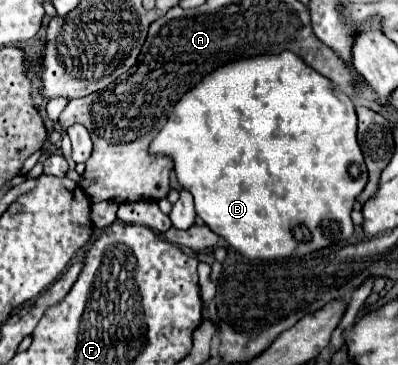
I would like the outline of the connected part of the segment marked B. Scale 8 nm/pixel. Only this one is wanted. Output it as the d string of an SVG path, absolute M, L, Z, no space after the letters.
M278 53L278 55L260 55L260 57L246 57L236 59L232 63L222 65L220 69L214 69L206 77L202 77L200 83L196 83L184 97L176 103L176 109L168 117L166 125L160 129L160 133L152 139L150 149L152 155L164 155L172 159L176 179L182 189L190 191L196 205L196 215L222 239L226 239L236 251L240 251L248 259L280 259L280 257L302 257L306 253L312 253L316 249L340 243L348 239L354 231L354 223L350 219L352 205L356 201L356 195L364 189L368 181L366 165L362 159L362 151L356 139L356 111L352 99L346 95L336 95L336 89L332 83L316 73L312 67L304 65L300 57L294 53Z

